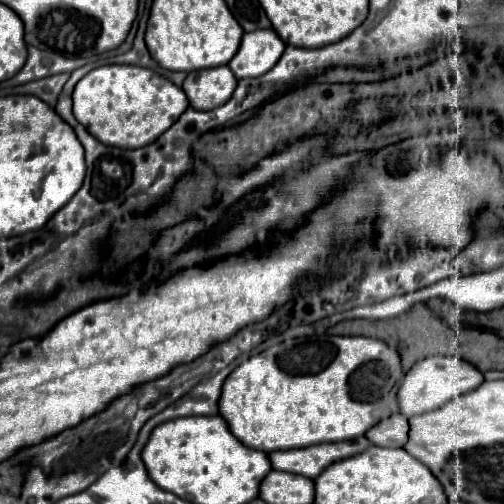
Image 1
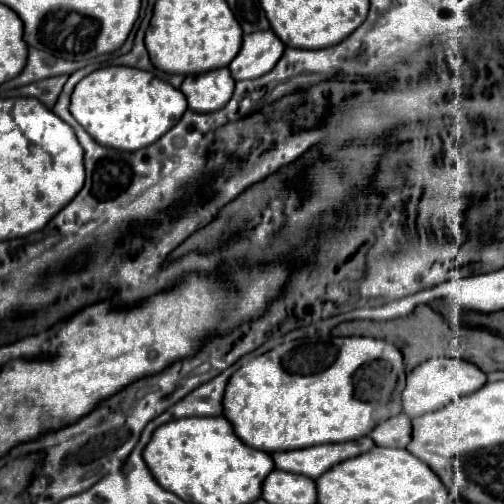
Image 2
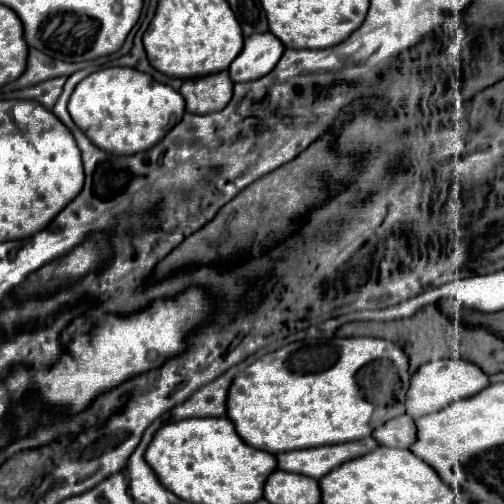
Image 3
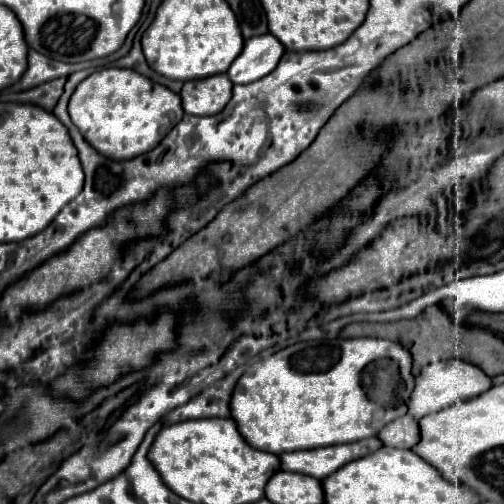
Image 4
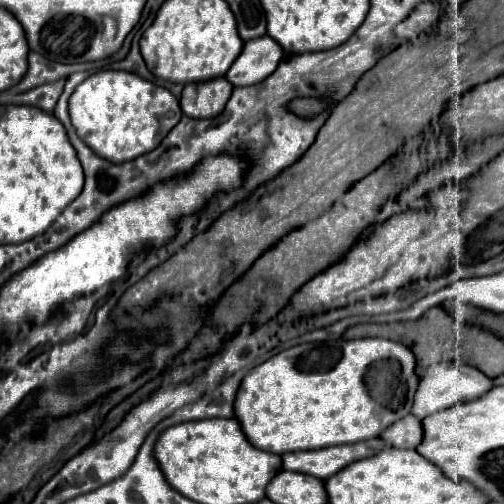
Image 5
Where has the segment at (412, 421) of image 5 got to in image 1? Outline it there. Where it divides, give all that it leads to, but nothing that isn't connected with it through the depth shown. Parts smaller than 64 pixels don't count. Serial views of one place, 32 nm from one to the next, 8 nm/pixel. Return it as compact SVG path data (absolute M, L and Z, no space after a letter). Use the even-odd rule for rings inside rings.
M402 414L388 416L380 424L376 424L376 428L370 428L364 436L372 440L374 446L402 448L408 440L408 418Z

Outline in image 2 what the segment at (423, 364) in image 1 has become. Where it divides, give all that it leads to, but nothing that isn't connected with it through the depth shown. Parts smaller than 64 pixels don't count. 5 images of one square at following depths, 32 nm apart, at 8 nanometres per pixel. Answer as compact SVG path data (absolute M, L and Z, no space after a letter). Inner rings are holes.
M450 356L424 360L412 372L408 372L408 384L404 386L404 392L402 392L404 414L410 416L410 418L416 418L416 416L422 416L426 412L440 410L448 402L452 402L460 396L472 394L478 388L482 388L484 384L486 384L486 374L478 366L474 366L466 360L450 358Z

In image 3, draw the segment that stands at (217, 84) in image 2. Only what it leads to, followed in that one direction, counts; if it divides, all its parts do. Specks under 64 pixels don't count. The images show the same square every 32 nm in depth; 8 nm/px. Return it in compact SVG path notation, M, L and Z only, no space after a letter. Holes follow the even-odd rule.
M228 70L216 76L200 76L200 80L184 80L180 94L186 100L186 110L192 114L212 114L228 104L232 98L234 82Z

